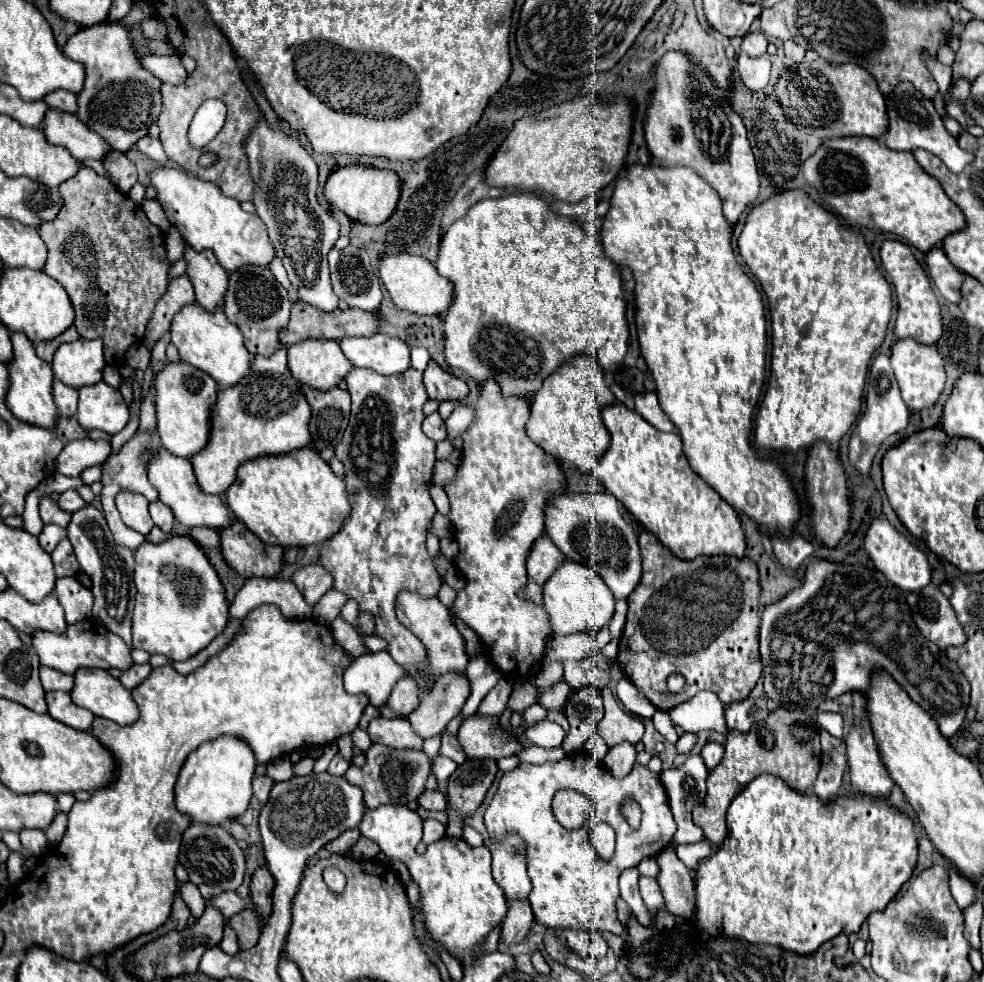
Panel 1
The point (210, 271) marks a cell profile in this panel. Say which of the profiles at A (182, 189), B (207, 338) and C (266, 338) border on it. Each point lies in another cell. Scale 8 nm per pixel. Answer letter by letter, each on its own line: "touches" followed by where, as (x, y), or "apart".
A: touches (211, 251)
B: touches (205, 308)
C: touches (226, 288)

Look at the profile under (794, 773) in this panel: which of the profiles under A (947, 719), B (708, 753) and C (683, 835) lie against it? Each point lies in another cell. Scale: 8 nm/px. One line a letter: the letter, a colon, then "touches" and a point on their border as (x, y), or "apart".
A: touches (793, 710)
B: touches (720, 759)
C: touches (694, 821)

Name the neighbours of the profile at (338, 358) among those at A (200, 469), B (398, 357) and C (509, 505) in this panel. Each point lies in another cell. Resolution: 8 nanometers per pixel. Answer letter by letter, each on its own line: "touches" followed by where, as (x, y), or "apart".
A: touches (295, 379)
B: touches (344, 353)
C: apart

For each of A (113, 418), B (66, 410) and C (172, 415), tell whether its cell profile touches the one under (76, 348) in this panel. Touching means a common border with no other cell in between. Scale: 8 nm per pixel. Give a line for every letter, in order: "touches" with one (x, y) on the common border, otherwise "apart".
A: touches (90, 384)
B: touches (66, 384)
C: apart

